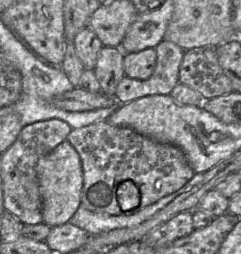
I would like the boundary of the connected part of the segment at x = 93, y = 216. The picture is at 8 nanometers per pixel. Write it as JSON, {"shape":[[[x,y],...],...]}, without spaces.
{"shape":[[[195,173],[193,178],[176,192],[161,198],[131,216],[114,216],[96,213],[80,205],[75,214],[68,221],[74,226],[85,230],[89,235],[99,235],[114,229],[130,228],[141,224],[155,213],[165,208],[170,202],[183,193],[190,191],[202,181],[204,173]]]}

